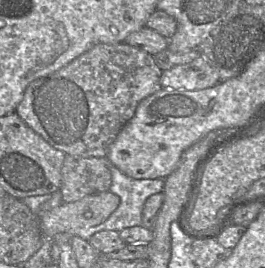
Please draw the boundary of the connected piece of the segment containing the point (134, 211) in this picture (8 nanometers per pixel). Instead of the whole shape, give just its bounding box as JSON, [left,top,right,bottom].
[71,158,164,241]

